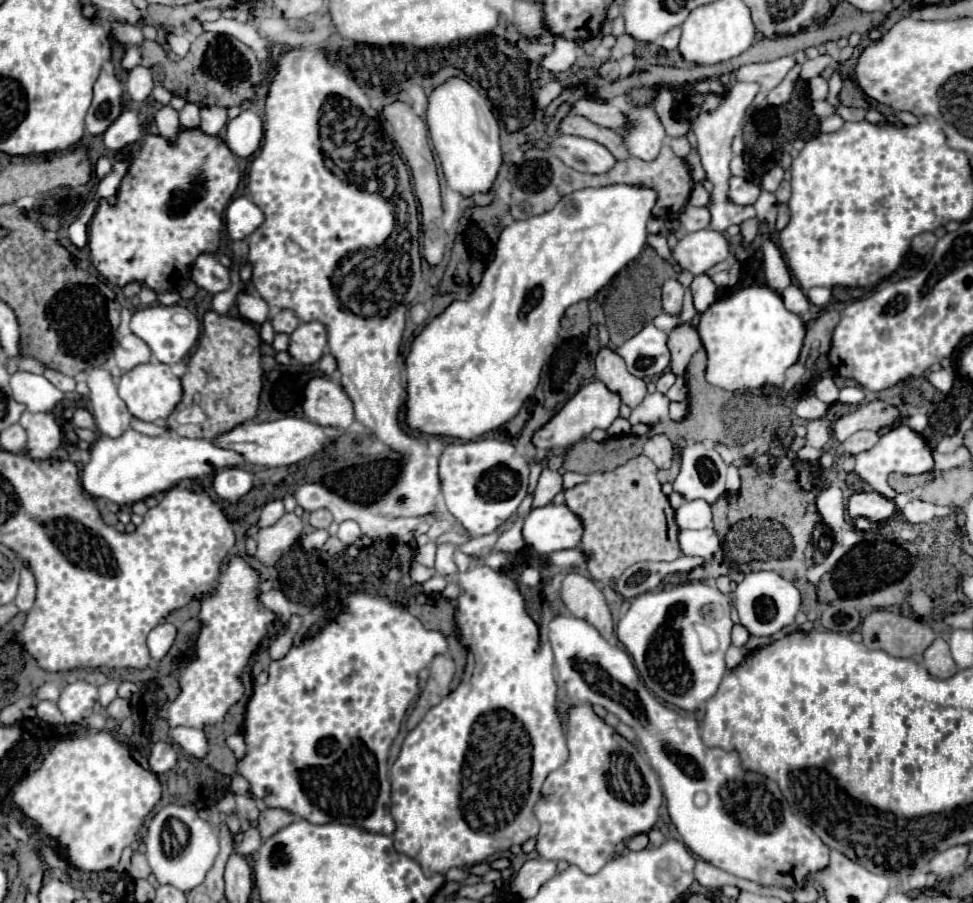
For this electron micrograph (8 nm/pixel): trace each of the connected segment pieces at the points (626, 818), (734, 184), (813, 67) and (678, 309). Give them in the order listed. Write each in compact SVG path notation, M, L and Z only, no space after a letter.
M590 703L572 705L568 709L564 731L570 757L560 769L546 777L540 799L532 809L540 823L540 833L536 835L536 851L544 859L562 859L580 867L584 873L598 873L618 843L634 835L648 833L654 827L658 821L658 809L662 805L662 789L654 769L638 753L638 749L628 739L618 735L610 725L606 725L606 721L594 713Z
M730 177L730 199L736 203L736 205L754 205L758 195L760 195L762 187L760 185L754 185L750 181L746 181L744 177Z
M820 55L820 57L812 59L812 61L804 61L802 63L802 69L800 69L800 79L802 81L808 81L808 79L820 75L830 63L832 63L832 57L830 55Z
M668 279L662 287L662 309L668 315L678 317L682 313L682 297L684 297L684 287L676 279Z

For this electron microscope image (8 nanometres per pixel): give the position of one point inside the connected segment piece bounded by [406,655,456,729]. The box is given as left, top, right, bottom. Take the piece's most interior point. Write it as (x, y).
(442, 669)

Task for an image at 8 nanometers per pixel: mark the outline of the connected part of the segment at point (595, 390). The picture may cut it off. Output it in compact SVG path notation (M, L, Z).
M602 381L586 383L546 425L542 425L538 431L534 431L532 445L538 451L552 449L552 447L566 449L566 447L574 445L576 441L588 437L592 433L592 429L608 429L612 425L612 421L618 417L618 409L620 409L620 397L616 397L616 393L608 391Z

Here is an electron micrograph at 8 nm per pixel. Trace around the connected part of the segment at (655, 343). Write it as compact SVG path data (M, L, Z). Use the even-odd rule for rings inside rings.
M652 323L618 347L616 353L626 361L628 371L642 379L658 377L670 365L668 335L656 329Z

